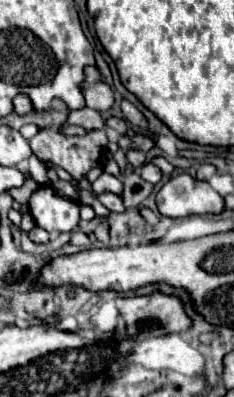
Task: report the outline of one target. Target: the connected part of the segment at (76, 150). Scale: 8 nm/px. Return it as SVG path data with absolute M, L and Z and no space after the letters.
M42 126L38 130L38 134L30 138L30 148L38 156L38 160L42 160L42 162L44 160L54 162L56 166L60 166L66 172L70 172L76 180L80 176L84 176L92 166L102 164L102 156L104 156L102 146L106 146L106 144L108 144L108 138L106 138L106 132L104 130L92 130L86 136L64 136L56 128Z

